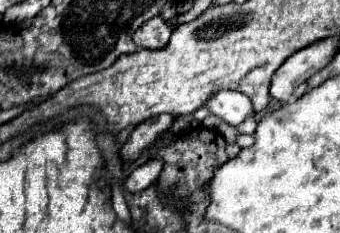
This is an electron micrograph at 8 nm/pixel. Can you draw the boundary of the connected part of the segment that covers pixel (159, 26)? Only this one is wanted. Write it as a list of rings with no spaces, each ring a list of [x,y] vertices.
[[[162,17],[150,19],[144,27],[140,27],[134,35],[134,43],[140,49],[162,49],[166,47],[168,39],[170,39],[172,29],[168,27],[168,23]]]

